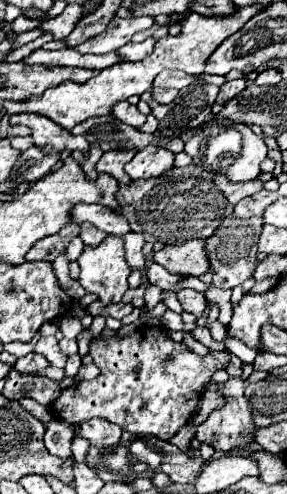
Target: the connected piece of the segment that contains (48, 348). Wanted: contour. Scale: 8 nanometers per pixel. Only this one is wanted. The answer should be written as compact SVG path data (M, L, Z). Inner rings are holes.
M41 337L35 345L35 353L43 355L53 367L65 367L67 357L59 351L59 343L55 337Z

